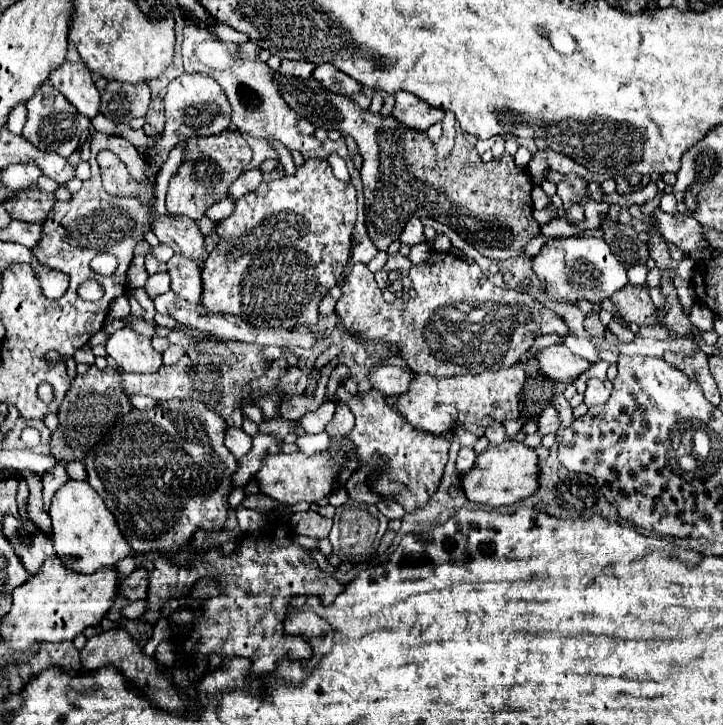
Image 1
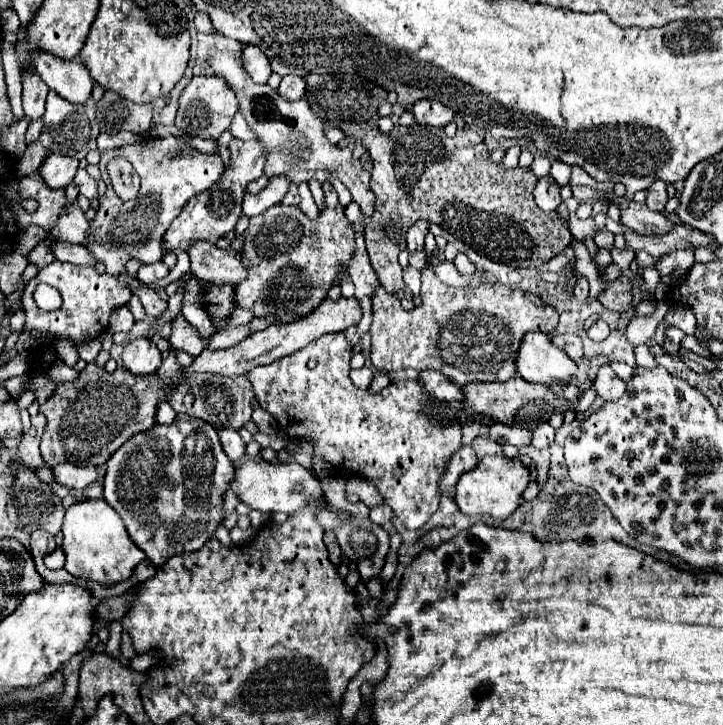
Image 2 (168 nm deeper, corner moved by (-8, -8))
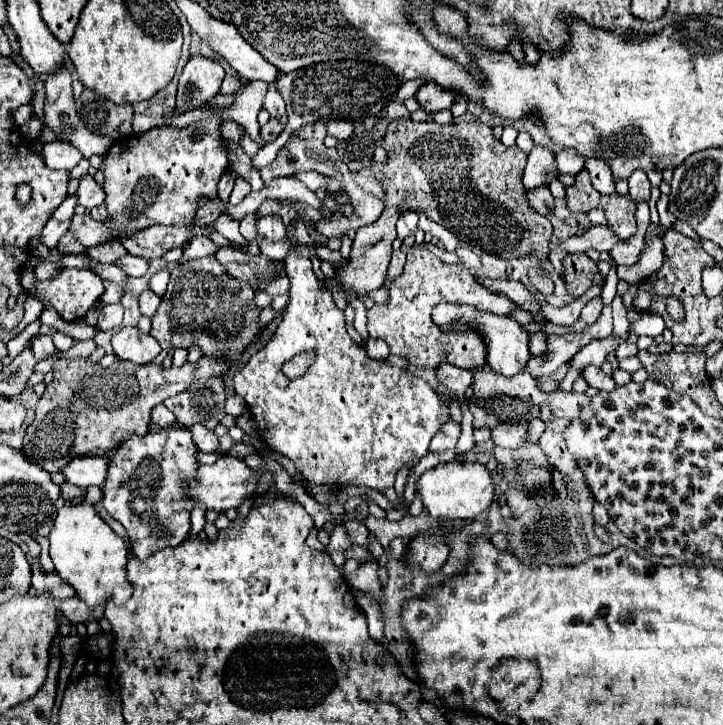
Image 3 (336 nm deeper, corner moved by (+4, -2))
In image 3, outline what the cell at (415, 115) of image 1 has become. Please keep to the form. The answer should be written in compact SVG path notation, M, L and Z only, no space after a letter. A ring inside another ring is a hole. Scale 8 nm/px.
M424 83L414 97L426 113L436 113L442 109L450 109L456 95L452 91L444 91L436 83Z

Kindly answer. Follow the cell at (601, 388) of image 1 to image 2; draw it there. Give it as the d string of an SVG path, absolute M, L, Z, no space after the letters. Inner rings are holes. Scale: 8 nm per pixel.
M608 365L600 367L598 377L594 381L594 387L604 401L618 401L626 391L626 383Z

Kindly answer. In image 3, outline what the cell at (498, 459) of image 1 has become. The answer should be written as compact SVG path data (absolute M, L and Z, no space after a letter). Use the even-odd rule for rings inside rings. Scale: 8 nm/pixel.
M450 461L428 469L416 483L416 491L422 495L424 509L438 519L474 519L484 513L494 501L494 473L482 463Z

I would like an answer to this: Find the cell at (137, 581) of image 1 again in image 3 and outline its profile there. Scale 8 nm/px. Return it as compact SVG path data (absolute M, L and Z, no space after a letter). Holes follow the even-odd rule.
M72 597L72 599L64 599L64 601L56 601L56 607L58 611L70 621L70 623L86 623L90 619L94 619L94 613L92 609L82 603L80 599Z

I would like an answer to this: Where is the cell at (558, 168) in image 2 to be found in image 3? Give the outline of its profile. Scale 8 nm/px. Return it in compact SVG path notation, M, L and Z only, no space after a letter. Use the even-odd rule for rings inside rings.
M562 149L556 153L556 173L560 175L578 175L584 167L584 159L572 149Z

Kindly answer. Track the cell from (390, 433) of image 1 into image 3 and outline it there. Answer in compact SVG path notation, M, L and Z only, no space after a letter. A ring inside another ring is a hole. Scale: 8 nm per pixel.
M292 221L292 223L290 223L286 229L288 229L288 241L290 241L290 247L292 247L292 249L290 249L290 253L286 255L286 271L288 271L288 277L290 277L290 303L288 303L288 309L286 309L286 313L284 313L282 321L280 321L280 323L278 323L278 327L276 327L276 333L274 333L274 337L272 337L272 339L270 339L270 341L268 341L268 343L266 343L266 345L264 345L264 347L258 351L258 353L254 353L254 355L252 355L252 357L246 361L246 365L244 365L244 367L242 367L242 369L240 369L240 371L234 375L234 379L232 379L232 383L234 383L234 389L236 389L236 393L238 393L238 395L242 395L242 397L244 397L244 401L248 403L248 409L252 411L252 415L254 415L254 419L256 419L256 423L258 423L258 429L260 429L262 437L266 439L266 443L268 443L268 445L270 445L270 447L272 447L276 453L280 453L280 455L286 455L288 459L292 459L292 461L294 461L294 465L296 465L298 473L302 475L302 485L304 485L304 487L308 487L308 489L310 489L310 487L314 487L314 485L332 485L332 487L334 487L334 485L362 485L362 487L370 487L370 489L376 489L376 491L380 491L384 497L388 497L388 501L390 501L390 503L394 503L394 505L398 507L400 503L398 503L398 495L396 495L396 491L394 491L394 479L396 479L396 473L398 473L402 467L414 467L414 465L416 465L416 463L418 463L418 461L420 461L420 459L422 459L422 457L428 453L428 445L430 445L432 437L438 433L438 429L442 427L442 423L446 423L446 421L450 419L450 413L448 413L448 403L446 403L446 401L444 401L444 399L442 399L442 397L440 397L440 395L438 395L438 393L436 393L436 391L434 391L434 389L432 389L432 387L430 387L430 385L428 385L424 379L420 379L418 375L414 375L410 369L398 369L398 367L390 367L390 365L386 365L384 361L372 361L372 359L368 359L368 357L366 357L366 349L364 349L362 345L356 345L356 343L354 343L354 341L348 337L348 333L346 333L346 323L344 323L344 311L340 311L340 309L334 305L334 299L330 297L330 293L328 293L328 291L324 291L324 289L320 287L320 281L318 281L318 277L316 277L316 275L314 275L314 271L312 271L312 261L310 261L310 257L306 257L306 255L300 255L300 253L298 253L298 243L296 243L296 239L294 239L296 221ZM310 349L316 349L316 361L312 363L310 371L308 371L304 377L298 377L298 379L288 379L288 377L282 373L282 365L284 365L284 363L286 363L286 361L288 361L288 359L290 359L294 353L304 353L304 351L310 351Z

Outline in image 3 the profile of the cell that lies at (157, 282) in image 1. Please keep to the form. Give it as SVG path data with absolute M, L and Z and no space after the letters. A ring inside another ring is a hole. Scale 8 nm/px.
M164 269L164 271L156 273L156 275L150 279L150 289L152 289L156 295L164 295L166 285L168 285L168 275L170 275L170 273Z

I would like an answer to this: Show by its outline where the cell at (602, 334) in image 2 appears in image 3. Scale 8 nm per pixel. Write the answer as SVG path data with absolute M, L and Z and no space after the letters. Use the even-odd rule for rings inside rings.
M594 297L594 299L592 299L592 301L588 301L588 303L586 303L586 307L582 309L580 319L582 319L582 321L586 321L588 325L592 325L592 323L598 319L600 311L602 311L602 301L600 301L598 297Z

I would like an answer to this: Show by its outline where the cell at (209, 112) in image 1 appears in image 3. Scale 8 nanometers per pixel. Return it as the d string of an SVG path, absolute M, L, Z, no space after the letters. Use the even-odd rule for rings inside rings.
M192 57L178 81L176 109L180 113L206 107L218 93L224 79L224 69L206 57Z

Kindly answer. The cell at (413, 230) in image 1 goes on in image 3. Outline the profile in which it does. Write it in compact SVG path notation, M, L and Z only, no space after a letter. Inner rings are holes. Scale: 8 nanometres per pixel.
M406 211L406 213L402 213L402 215L398 217L398 225L396 225L398 237L404 239L404 237L408 237L408 235L414 235L416 225L418 225L418 213L416 213L416 211Z

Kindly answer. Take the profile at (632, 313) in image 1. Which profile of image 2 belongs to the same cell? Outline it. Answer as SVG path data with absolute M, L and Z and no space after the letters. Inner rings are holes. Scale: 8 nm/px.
M626 275L618 277L616 281L608 281L604 283L604 291L598 295L598 301L610 309L610 311L624 311L630 301L632 301L632 293L630 293L630 279Z

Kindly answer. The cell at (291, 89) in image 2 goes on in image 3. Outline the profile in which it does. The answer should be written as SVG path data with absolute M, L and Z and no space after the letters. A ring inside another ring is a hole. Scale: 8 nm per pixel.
M272 81L272 83L268 85L268 93L266 93L266 99L264 99L264 109L266 109L272 117L276 117L276 119L280 119L280 117L286 115L284 99L282 99L282 95L276 91L276 81Z

